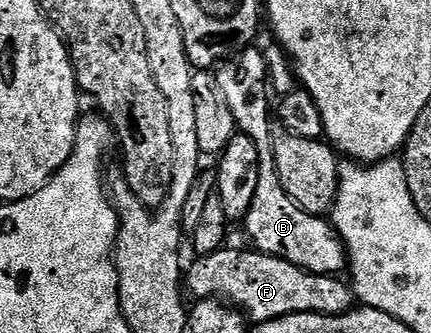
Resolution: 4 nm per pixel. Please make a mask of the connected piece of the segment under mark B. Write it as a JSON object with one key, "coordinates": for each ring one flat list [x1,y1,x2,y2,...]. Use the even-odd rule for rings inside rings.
{"coordinates":[[248,47,244,49,243,52,238,54,238,56,234,59,224,61,222,65,218,66,218,68,214,70,214,75,217,79,217,83,221,87,221,92,225,94,225,103,229,103,229,111,233,111,233,119,235,120,236,130,244,133,245,135,249,135,249,139,253,139,253,143,257,146,257,155,259,156,259,178,257,179,257,191,253,194,253,207,249,207,249,211,247,212,245,218,245,226,247,225,247,237,252,241,250,244,254,246,258,252,268,253,270,257,283,257,289,263,293,263,297,267,301,267,310,273,317,273,321,277,342,274,342,269,344,272,344,270,348,268,349,262,347,260,347,249,344,247,342,239,339,238,339,232,335,230,335,227,331,224,330,220,324,219,323,217,314,217,305,211,301,211,301,207,297,207,297,203,293,203,289,198,287,198,285,191,281,187,281,179,277,179,277,163,273,159,273,135,271,134,271,126,273,124,273,101,270,101,270,99,267,98,267,61,263,58,262,51,255,48,256,47]]}

